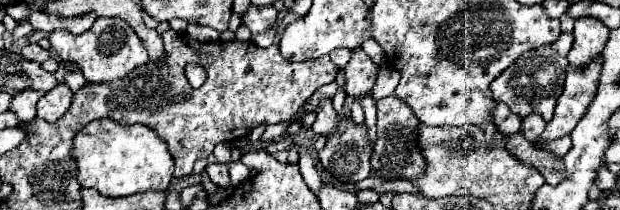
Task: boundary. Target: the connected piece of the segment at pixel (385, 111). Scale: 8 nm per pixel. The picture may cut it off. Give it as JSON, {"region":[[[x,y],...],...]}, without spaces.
{"region":[[[388,96],[376,102],[378,106],[378,138],[372,152],[372,176],[382,180],[416,180],[426,172],[426,160],[422,150],[418,148],[418,128],[420,120],[414,116],[412,108],[398,100],[396,96]]]}

